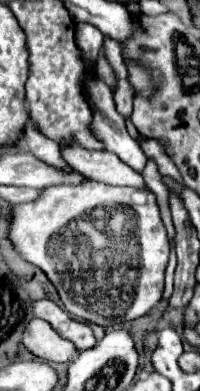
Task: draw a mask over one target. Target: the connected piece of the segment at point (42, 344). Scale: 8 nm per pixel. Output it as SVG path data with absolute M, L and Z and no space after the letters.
M34 318L24 332L24 346L38 358L46 362L70 362L78 352L76 346L64 340L48 322Z

